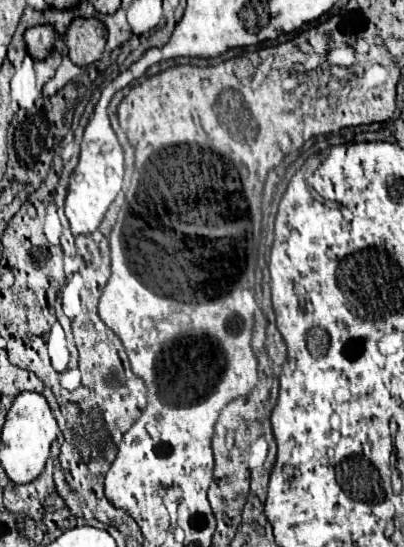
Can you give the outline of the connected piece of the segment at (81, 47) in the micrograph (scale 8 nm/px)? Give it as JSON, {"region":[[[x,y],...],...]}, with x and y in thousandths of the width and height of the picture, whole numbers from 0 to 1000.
{"region":[[[186,33],[166,51],[171,106],[191,121],[220,121],[250,106],[265,51],[240,33]]]}

